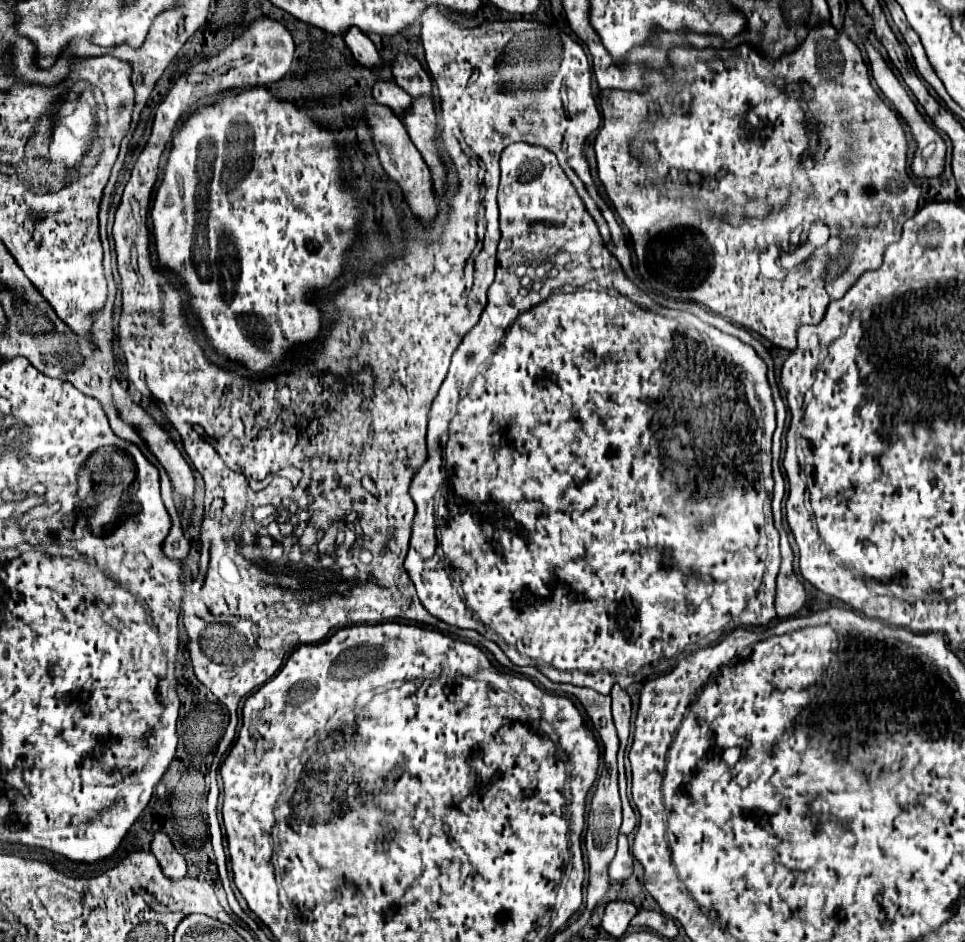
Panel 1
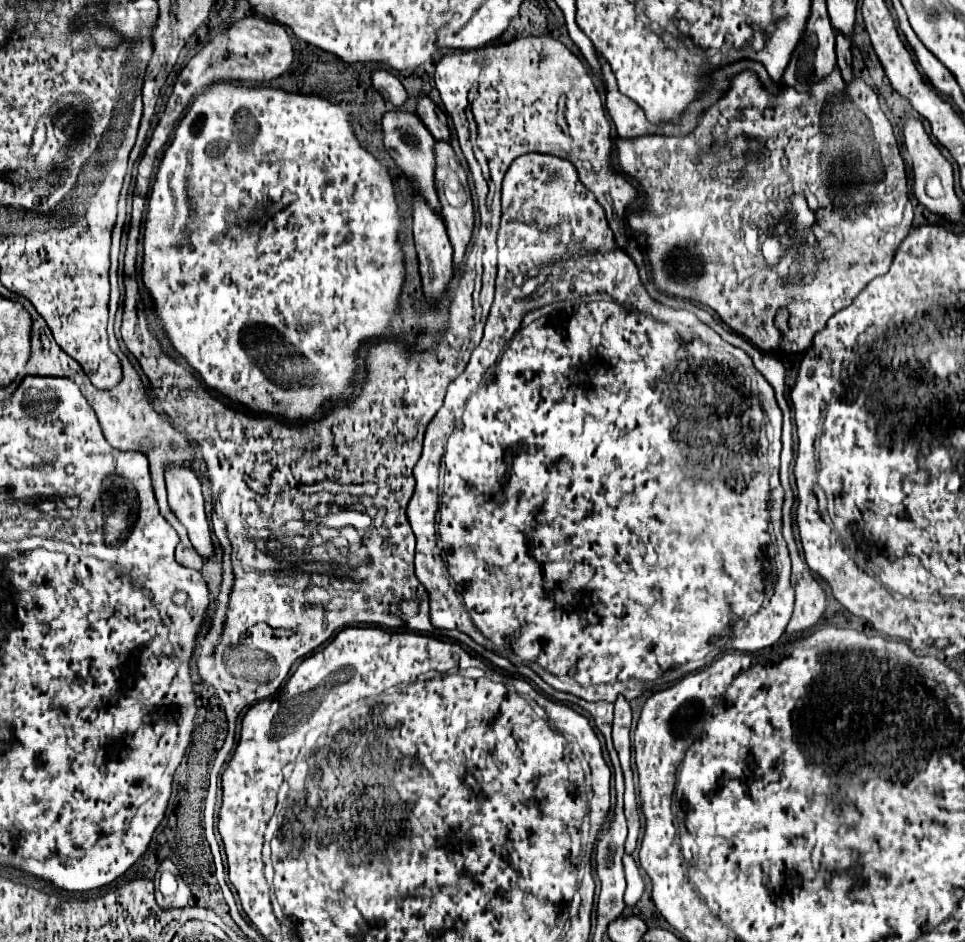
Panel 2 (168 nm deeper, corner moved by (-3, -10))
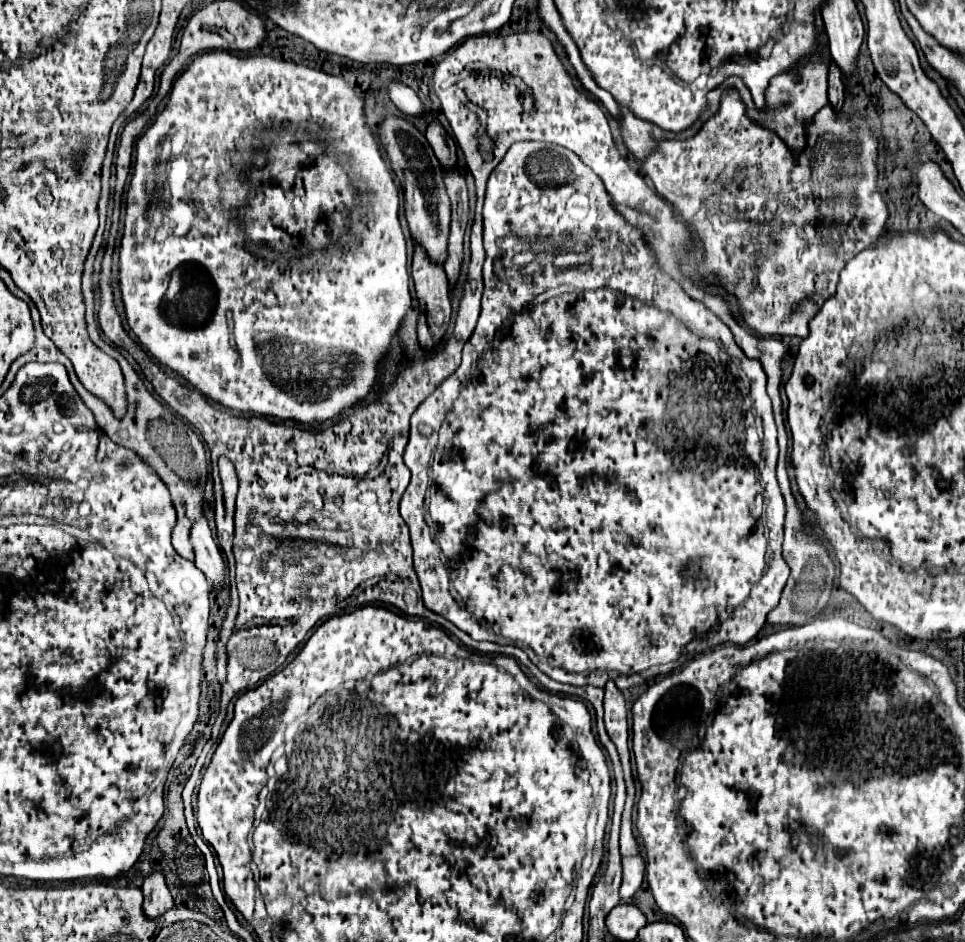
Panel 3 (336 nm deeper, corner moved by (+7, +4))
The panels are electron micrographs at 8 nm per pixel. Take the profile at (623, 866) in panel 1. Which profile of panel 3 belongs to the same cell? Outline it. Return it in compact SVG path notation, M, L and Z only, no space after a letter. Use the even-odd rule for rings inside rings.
M622 856L622 868L624 868L624 874L620 884L620 898L630 900L642 884L644 860L640 856Z

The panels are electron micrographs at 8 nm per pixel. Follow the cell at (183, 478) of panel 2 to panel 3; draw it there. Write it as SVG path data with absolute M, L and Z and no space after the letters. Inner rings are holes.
M206 516L196 518L192 530L190 530L190 542L196 554L194 564L206 574L206 578L220 588L222 578L224 578L224 560L220 556L220 548L212 538L212 532L208 528Z

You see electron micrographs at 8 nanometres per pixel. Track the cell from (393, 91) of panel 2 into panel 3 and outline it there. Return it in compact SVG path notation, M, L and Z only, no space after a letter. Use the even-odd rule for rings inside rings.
M390 80L388 82L388 96L390 100L396 104L396 108L400 112L404 112L406 116L420 116L424 112L424 106L420 102L420 98L416 96L416 92L412 88L408 88L406 84L398 82L398 80Z

